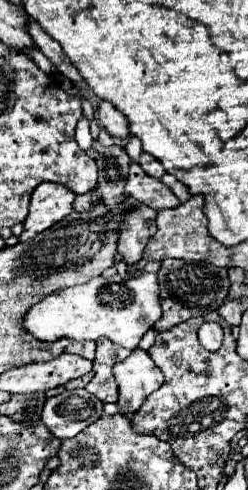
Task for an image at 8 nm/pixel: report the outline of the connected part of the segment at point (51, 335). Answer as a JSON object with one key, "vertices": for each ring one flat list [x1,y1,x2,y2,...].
{"vertices":[[155,273,137,275,125,281,121,281,119,275,111,275,111,279,99,275,83,285,59,289,35,303,23,319,23,329,33,333,33,337,39,341,57,341,59,337,97,341,99,337,107,337,115,345,133,351,141,337,159,321,159,317,161,299]]}

